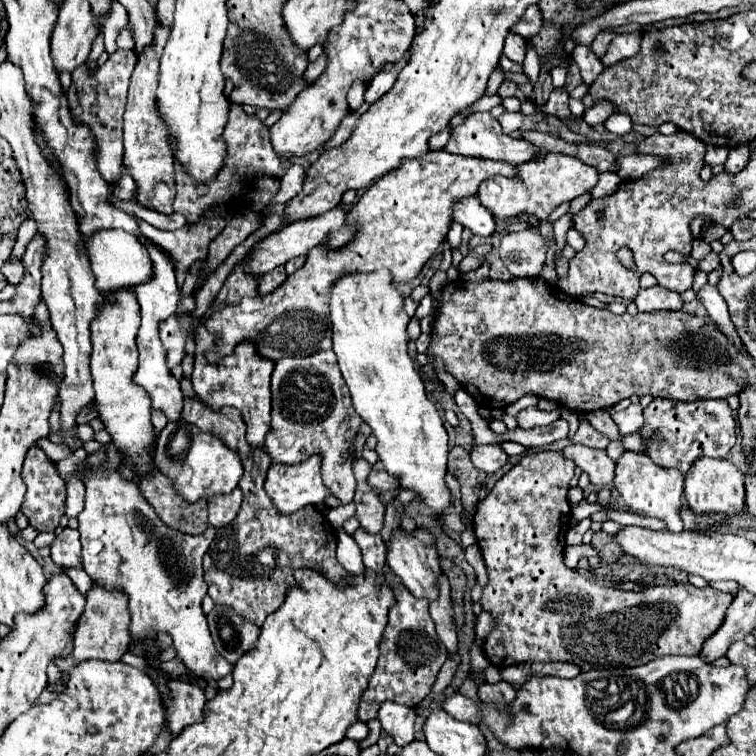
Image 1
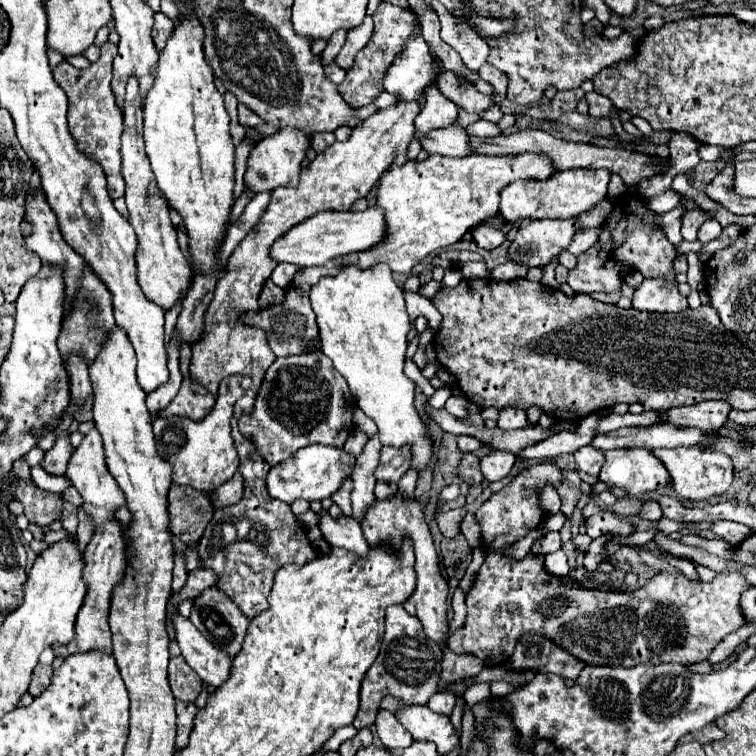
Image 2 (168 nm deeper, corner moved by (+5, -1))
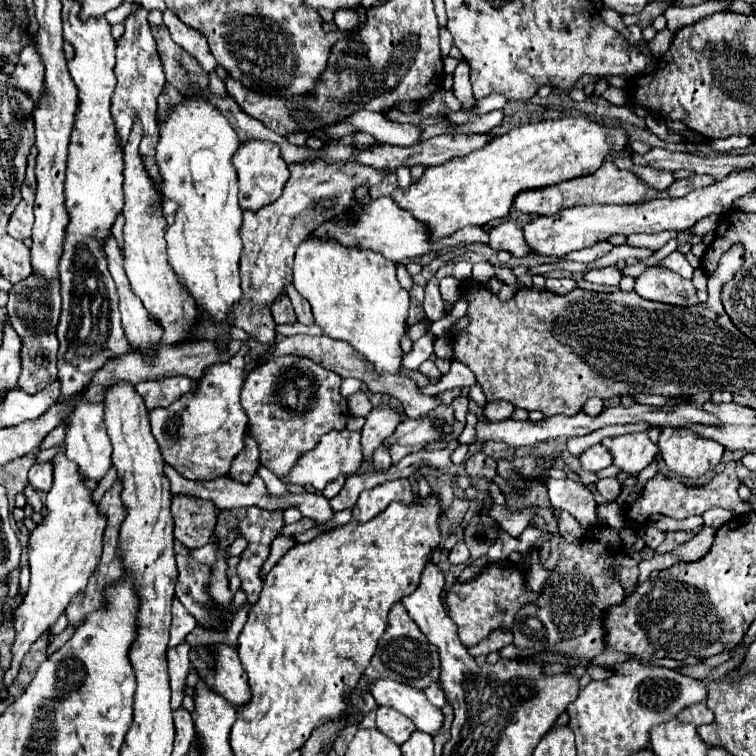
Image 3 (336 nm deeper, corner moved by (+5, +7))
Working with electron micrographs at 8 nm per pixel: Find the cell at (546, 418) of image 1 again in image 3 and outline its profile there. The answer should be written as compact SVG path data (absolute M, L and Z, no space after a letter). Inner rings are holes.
M492 400L492 402L486 402L484 410L486 410L486 418L488 418L490 422L506 420L506 418L510 418L510 414L514 412L512 404L508 404L506 400Z

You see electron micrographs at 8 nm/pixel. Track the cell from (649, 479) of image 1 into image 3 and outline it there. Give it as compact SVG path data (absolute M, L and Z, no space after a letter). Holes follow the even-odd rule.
M644 432L604 438L602 444L612 452L614 466L630 476L636 476L640 470L644 470L652 460L656 460L658 454L658 446Z

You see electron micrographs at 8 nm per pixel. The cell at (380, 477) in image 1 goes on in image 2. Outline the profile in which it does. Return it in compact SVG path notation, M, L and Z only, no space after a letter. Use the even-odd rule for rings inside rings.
M382 448L378 468L374 472L376 480L398 482L410 468L410 450L404 448Z

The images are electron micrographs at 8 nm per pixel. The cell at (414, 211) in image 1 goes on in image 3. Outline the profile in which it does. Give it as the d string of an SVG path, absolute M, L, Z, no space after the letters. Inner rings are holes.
M558 118L538 124L524 124L494 138L488 146L468 156L452 158L440 166L426 168L420 182L408 192L394 190L392 198L430 226L430 236L446 238L466 226L484 226L490 220L508 216L516 194L546 188L572 178L594 174L610 152L628 146L628 134L620 126L602 126L586 118Z

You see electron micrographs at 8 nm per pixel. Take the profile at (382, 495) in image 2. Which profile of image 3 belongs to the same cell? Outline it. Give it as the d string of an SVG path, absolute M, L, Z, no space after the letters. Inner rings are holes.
M382 444L382 446L378 446L378 448L374 450L372 462L374 462L376 470L380 470L380 472L386 472L386 470L392 466L392 460L390 460L390 452L388 452L388 448L386 448L384 444Z

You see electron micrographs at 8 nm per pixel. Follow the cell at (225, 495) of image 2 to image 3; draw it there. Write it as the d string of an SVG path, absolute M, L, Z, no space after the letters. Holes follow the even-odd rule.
M246 434L246 446L242 448L242 452L232 462L230 476L234 480L238 480L238 482L250 482L254 478L258 466L260 466L260 448L258 448L258 442L250 434Z

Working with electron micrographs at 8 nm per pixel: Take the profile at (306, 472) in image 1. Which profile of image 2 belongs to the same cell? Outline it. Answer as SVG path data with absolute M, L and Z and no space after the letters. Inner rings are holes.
M312 444L306 448L300 448L292 458L284 460L282 464L276 464L270 468L268 478L266 478L266 488L272 498L278 498L282 502L292 504L298 498L304 498L308 502L322 500L332 496L344 478L352 474L354 468L354 456L348 454L342 448L334 446L324 446L324 444Z

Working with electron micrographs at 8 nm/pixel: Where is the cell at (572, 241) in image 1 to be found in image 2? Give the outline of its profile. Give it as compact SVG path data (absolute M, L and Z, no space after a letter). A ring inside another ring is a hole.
M600 227L582 229L574 236L567 250L578 257L596 243L600 233Z

